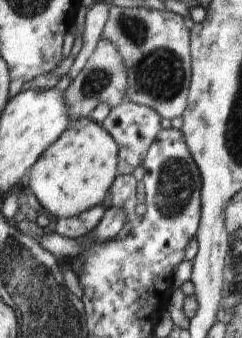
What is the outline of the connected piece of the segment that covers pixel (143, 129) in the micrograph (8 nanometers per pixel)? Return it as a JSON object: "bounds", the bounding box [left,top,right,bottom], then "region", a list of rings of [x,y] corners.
{"bounds":[101,99,162,175],"region":[[[126,99],[124,103],[109,110],[108,116],[101,124],[104,130],[116,141],[118,147],[117,174],[130,175],[138,168],[147,155],[156,135],[162,130],[160,125],[161,116],[146,105],[139,105]]]}

